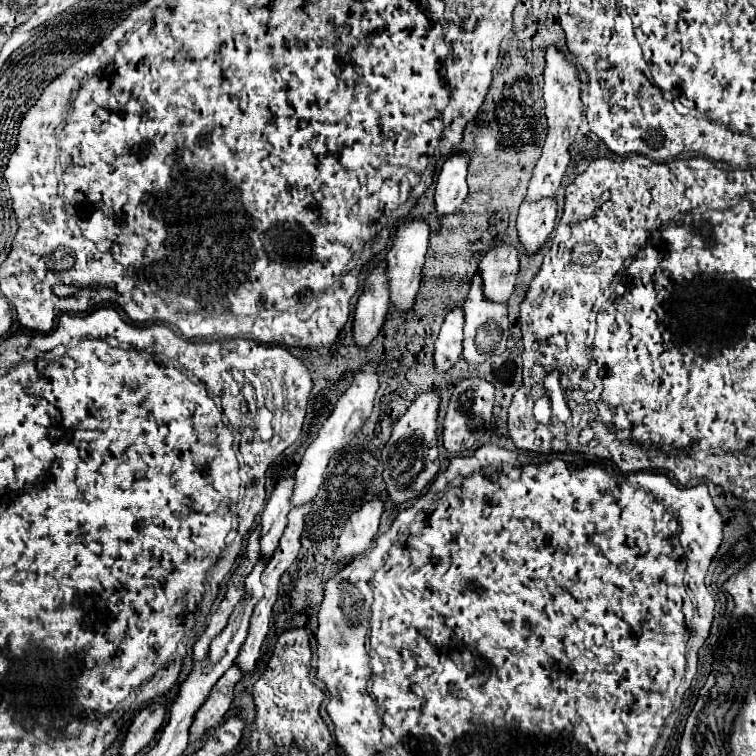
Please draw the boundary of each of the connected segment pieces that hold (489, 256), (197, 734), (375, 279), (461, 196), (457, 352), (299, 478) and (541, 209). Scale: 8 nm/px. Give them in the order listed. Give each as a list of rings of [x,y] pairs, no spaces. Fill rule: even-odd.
[[[501,244],[487,252],[479,262],[479,276],[483,280],[483,296],[489,302],[507,302],[513,294],[519,272],[517,250]]]
[[[231,666],[223,678],[213,686],[211,694],[203,702],[203,706],[197,710],[193,724],[189,728],[189,744],[195,744],[201,740],[207,732],[207,728],[215,728],[223,722],[223,716],[227,714],[231,702],[233,702],[233,688],[243,678],[243,672],[237,666]]]
[[[385,264],[375,268],[367,278],[365,292],[359,296],[353,316],[353,340],[359,348],[369,348],[379,336],[389,310],[389,290],[385,280]]]
[[[453,152],[437,178],[437,188],[435,188],[435,206],[437,206],[437,216],[449,216],[459,210],[463,200],[467,198],[467,156],[461,152]]]
[[[455,308],[445,316],[441,332],[435,340],[433,360],[437,372],[447,372],[449,368],[453,368],[453,364],[461,356],[461,342],[463,342],[463,312],[461,308]]]
[[[367,364],[359,374],[355,374],[355,380],[353,380],[351,388],[339,398],[331,416],[325,420],[323,428],[319,430],[319,436],[309,444],[309,448],[303,454],[303,460],[301,460],[301,464],[295,472],[295,488],[293,488],[293,494],[291,494],[291,508],[297,508],[297,506],[301,506],[305,502],[311,502],[315,498],[315,494],[317,494],[317,490],[323,482],[323,474],[325,474],[325,468],[329,464],[331,454],[337,448],[345,446],[361,430],[361,420],[365,424],[365,420],[369,418],[377,388],[379,388],[379,378],[377,378],[377,366],[375,364]]]
[[[555,200],[543,202],[523,202],[517,216],[517,234],[527,256],[535,256],[549,234],[555,230],[557,206]]]

